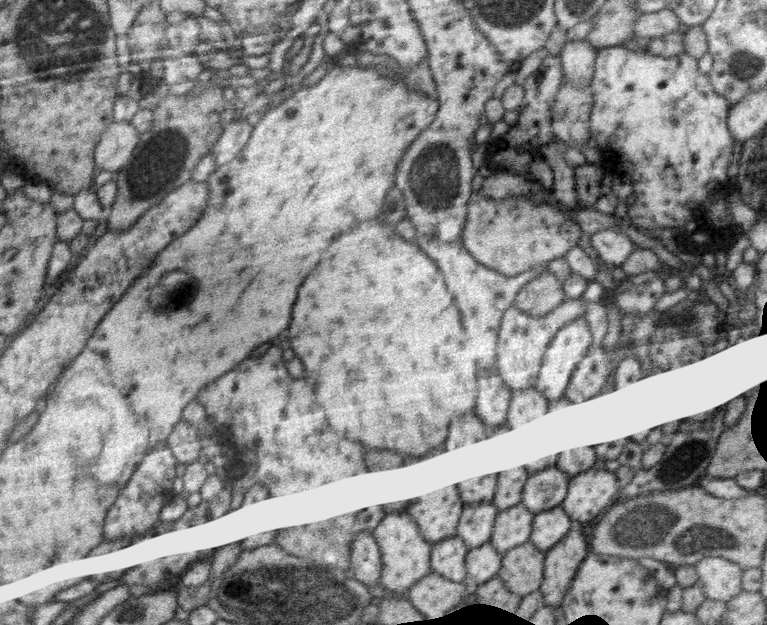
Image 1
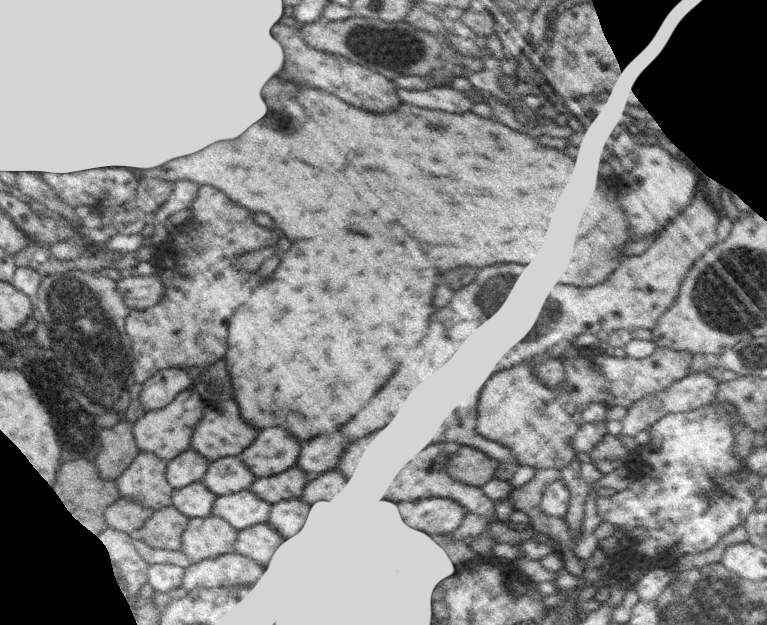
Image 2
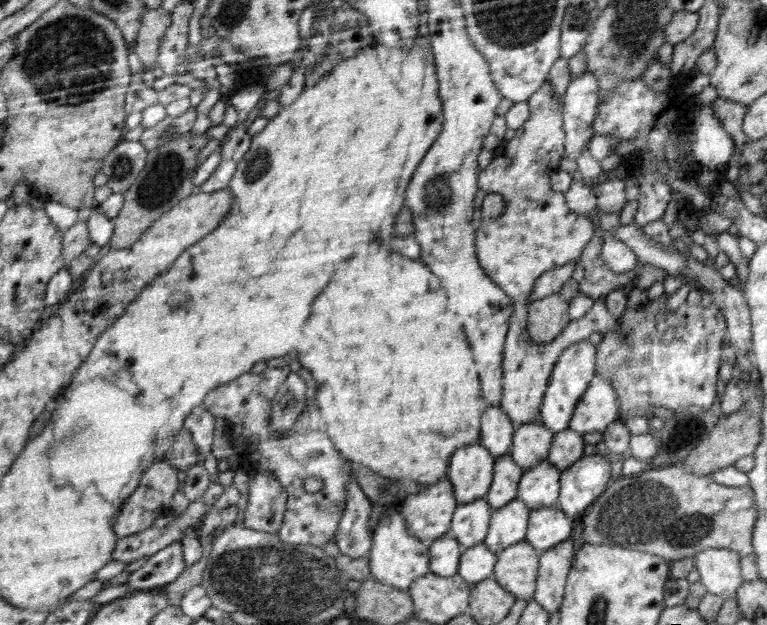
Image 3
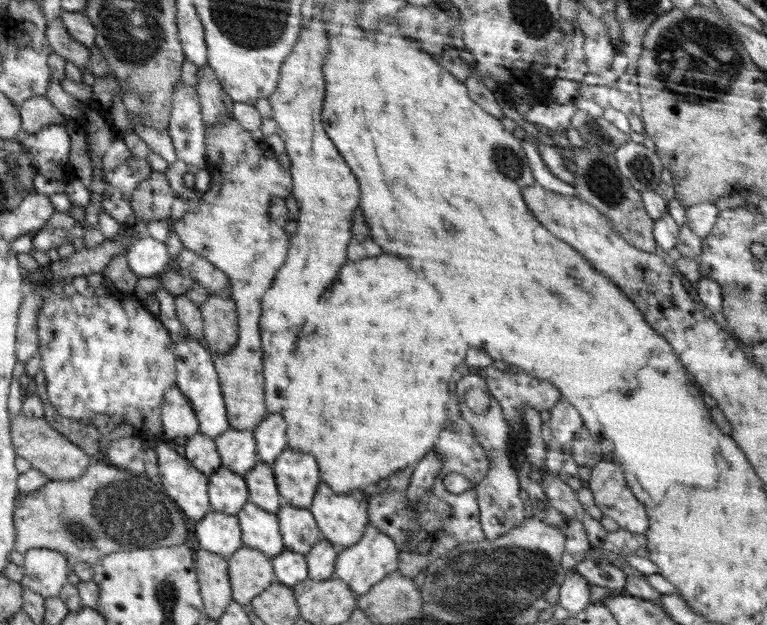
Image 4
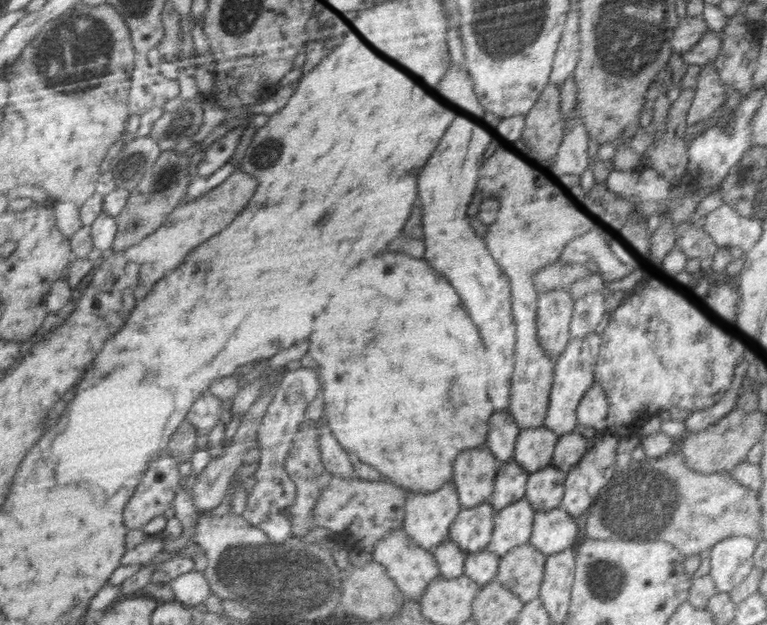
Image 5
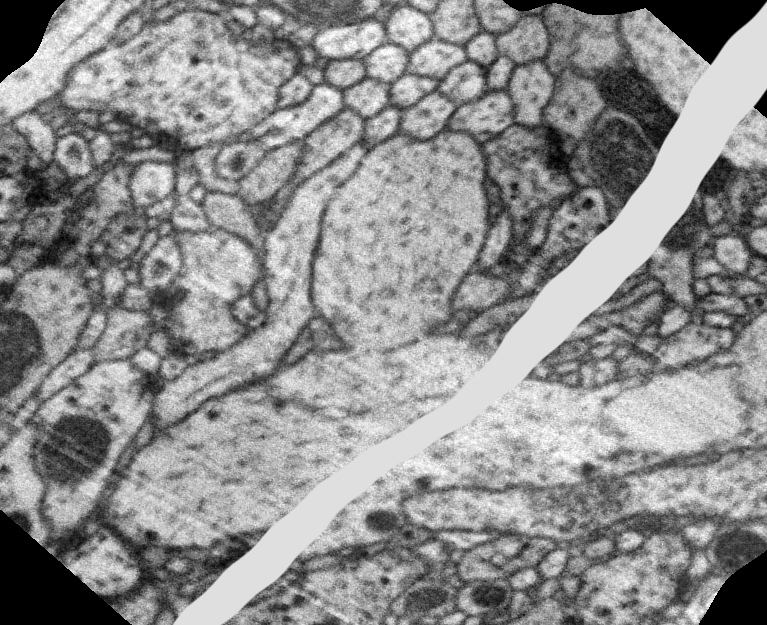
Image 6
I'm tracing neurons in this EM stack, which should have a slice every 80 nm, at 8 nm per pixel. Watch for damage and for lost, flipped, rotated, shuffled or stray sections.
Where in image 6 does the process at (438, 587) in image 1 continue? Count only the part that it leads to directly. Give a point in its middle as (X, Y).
(526, 39)

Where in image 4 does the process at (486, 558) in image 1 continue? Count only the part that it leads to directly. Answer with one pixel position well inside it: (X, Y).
(289, 568)

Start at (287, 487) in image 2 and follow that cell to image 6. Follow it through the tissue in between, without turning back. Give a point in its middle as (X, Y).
(408, 90)

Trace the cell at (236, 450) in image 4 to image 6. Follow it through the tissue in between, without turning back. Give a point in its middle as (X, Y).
(369, 96)

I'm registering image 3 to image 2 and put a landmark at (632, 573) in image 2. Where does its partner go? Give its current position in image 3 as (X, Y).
(717, 223)

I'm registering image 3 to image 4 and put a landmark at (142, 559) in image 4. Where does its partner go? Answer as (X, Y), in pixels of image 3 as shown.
(624, 559)

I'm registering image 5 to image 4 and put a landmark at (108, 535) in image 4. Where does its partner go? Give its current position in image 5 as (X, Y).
(665, 527)

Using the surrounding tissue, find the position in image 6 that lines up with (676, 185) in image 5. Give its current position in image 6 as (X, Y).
(52, 201)

